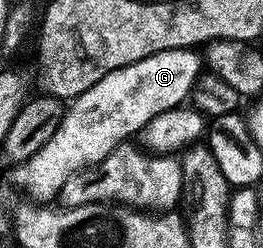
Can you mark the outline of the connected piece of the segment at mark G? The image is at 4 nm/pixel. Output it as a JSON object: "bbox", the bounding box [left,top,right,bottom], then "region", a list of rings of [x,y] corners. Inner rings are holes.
{"bbox":[25,49,204,203],"region":[[[165,49],[156,55],[148,55],[148,59],[140,59],[140,63],[132,63],[104,75],[100,83],[88,87],[88,91],[73,98],[63,112],[60,127],[54,132],[52,139],[44,143],[44,147],[40,147],[40,151],[36,151],[36,155],[32,155],[32,159],[25,163],[26,193],[30,196],[27,198],[34,203],[53,202],[60,187],[64,187],[64,179],[68,179],[68,175],[88,165],[98,165],[117,145],[129,142],[133,133],[141,134],[146,124],[156,119],[156,115],[179,108],[189,98],[199,73],[204,69],[203,58],[196,54],[194,49]]]}

